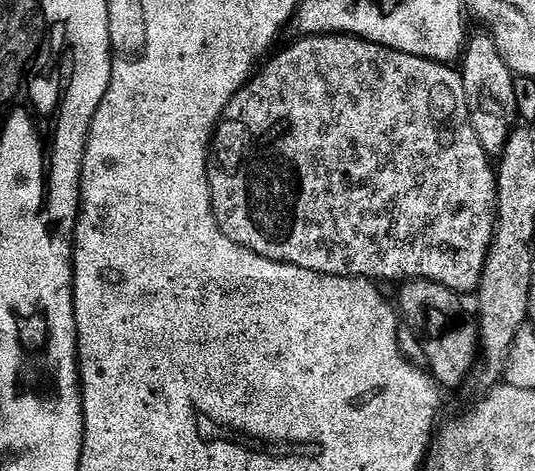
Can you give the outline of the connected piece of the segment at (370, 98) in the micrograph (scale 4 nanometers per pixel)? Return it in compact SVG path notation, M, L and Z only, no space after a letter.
M344 34L306 36L296 42L298 44L283 49L261 73L258 71L240 92L235 93L231 103L226 106L221 119L217 121L209 153L209 189L213 192L213 213L217 219L217 225L223 230L223 234L227 234L227 238L231 238L231 242L249 248L263 258L274 260L276 264L294 264L324 276L355 276L374 282L382 282L381 280L397 280L396 282L430 280L431 282L439 282L458 294L476 293L481 282L481 275L485 270L485 262L489 257L489 248L493 245L493 235L497 230L497 174L494 165L491 163L491 157L483 150L483 146L471 126L467 94L463 90L463 78L460 71L448 63L439 60L424 60L415 54L403 54L399 50L391 50L387 46L379 46L361 40L358 36Z

